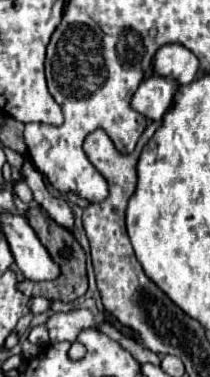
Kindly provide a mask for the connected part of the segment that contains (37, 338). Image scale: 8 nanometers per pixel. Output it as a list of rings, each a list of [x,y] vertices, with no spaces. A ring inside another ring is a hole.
[[[34,326],[28,334],[28,340],[36,346],[48,346],[50,344],[50,338],[48,338],[48,330],[46,326]]]

